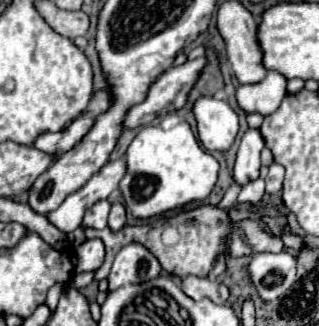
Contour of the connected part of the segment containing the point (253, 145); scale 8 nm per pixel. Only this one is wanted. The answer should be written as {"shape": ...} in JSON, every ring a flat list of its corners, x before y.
{"shape":[[248,128,242,136,236,164,234,164,234,180,242,186,250,180,258,178,260,172,260,152,264,148,264,138,258,128]]}

